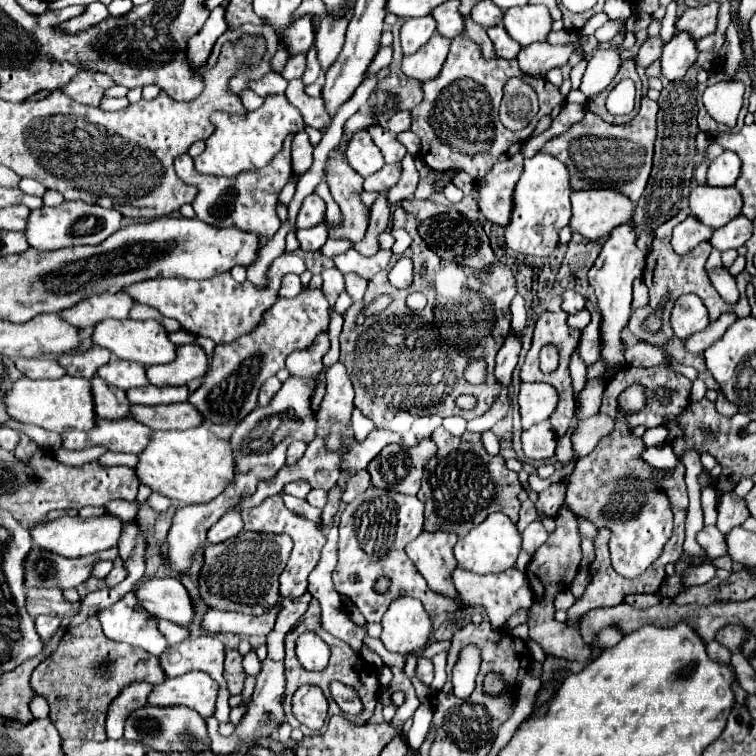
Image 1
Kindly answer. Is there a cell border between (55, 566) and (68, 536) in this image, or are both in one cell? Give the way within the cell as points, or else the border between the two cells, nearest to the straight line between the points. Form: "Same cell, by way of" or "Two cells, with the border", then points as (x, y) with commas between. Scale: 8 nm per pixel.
Two cells, with the border (34, 546), (40, 547), (42, 550), (48, 550), (49, 553), (61, 554), (61, 557), (66, 558), (88, 557), (90, 554), (97, 554), (108, 550)

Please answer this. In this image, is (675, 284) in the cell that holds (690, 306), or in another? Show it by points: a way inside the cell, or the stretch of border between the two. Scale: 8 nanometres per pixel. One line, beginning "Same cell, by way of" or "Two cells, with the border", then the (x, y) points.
Two cells, with the border (673, 335), (670, 314), (675, 301), (684, 294), (695, 294), (700, 298), (708, 309), (711, 321)

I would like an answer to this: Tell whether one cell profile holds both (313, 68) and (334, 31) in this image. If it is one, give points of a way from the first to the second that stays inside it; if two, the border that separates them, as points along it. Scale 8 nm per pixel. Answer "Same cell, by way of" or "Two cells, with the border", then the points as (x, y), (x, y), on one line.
Two cells, with the border (314, 45), (316, 46), (316, 52), (318, 52), (318, 62), (320, 62), (320, 66), (322, 66), (323, 74)

